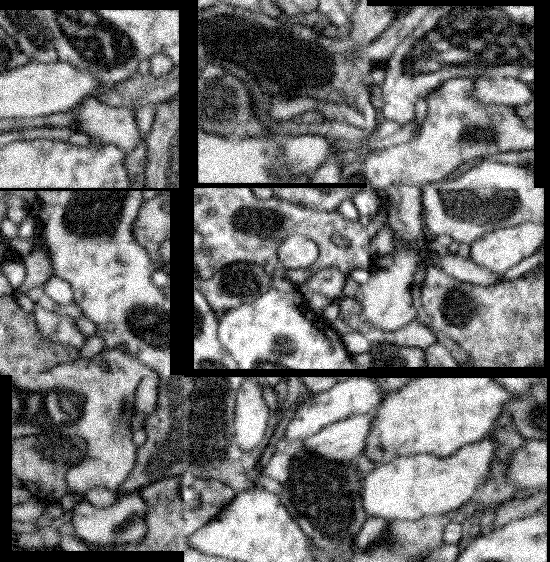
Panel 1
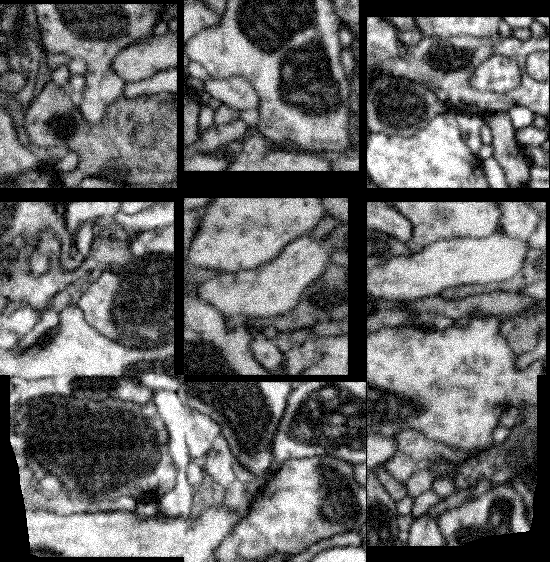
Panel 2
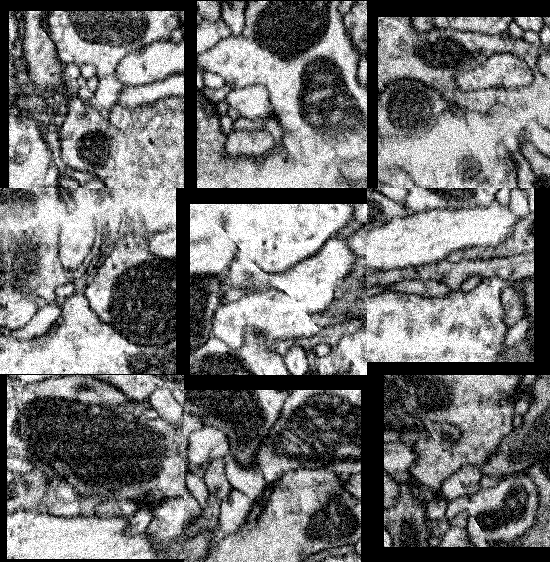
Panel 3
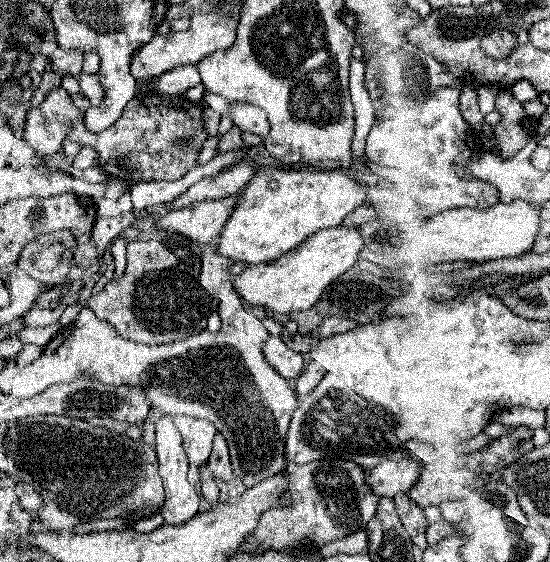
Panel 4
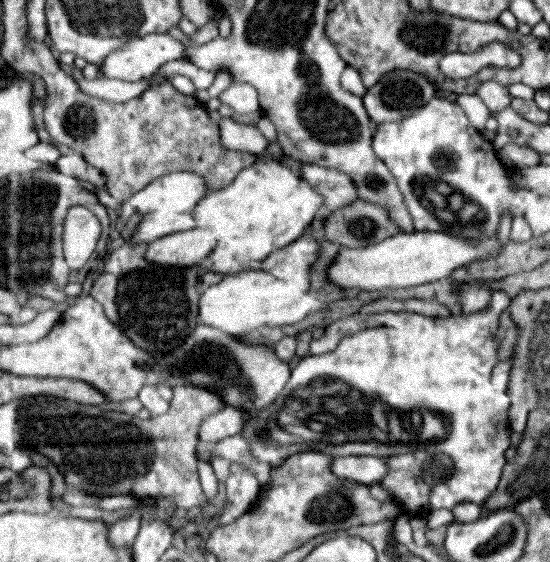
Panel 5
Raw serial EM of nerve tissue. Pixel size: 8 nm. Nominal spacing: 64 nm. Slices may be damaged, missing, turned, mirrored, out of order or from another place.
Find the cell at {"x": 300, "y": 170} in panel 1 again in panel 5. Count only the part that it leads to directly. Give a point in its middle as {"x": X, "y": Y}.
{"x": 123, "y": 535}

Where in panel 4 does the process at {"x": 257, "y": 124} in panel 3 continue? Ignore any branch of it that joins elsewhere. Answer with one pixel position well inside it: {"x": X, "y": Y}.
{"x": 232, "y": 140}

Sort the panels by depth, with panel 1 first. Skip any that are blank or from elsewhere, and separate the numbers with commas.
1, 5, 3, 2, 4

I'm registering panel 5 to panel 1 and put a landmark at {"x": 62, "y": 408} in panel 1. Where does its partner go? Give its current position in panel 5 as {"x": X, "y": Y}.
{"x": 431, "y": 426}

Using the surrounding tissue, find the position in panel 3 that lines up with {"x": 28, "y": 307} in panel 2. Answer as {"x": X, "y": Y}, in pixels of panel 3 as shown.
{"x": 34, "y": 296}

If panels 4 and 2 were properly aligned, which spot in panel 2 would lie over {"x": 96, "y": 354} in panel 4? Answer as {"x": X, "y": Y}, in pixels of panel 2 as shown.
{"x": 86, "y": 355}

